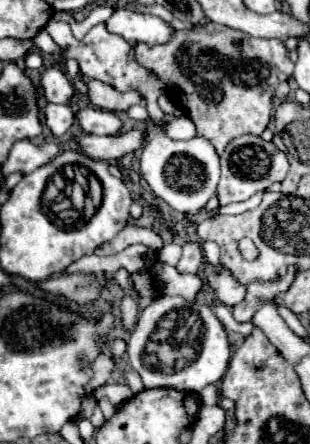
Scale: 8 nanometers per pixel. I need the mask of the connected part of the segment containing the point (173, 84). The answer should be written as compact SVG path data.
M214 22L196 26L192 30L180 30L164 46L150 48L146 44L136 44L136 60L162 78L162 82L166 84L166 94L172 98L172 102L186 110L190 120L196 124L196 136L208 138L218 154L224 152L232 138L244 134L262 136L270 122L274 90L282 80L288 80L292 76L294 68L292 60L286 56L286 46L282 40L254 38L240 30L232 30Z

